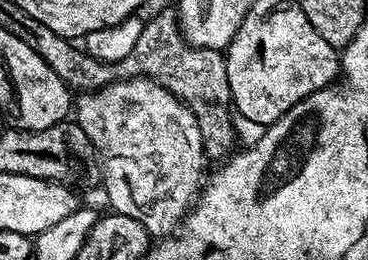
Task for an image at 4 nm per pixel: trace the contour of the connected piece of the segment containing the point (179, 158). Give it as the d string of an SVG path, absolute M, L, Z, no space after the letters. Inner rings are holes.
M136 76L132 80L117 80L89 94L79 95L76 100L76 122L80 130L88 134L88 142L92 142L100 168L102 164L102 172L106 175L102 184L110 199L109 207L128 218L136 218L136 222L140 222L151 237L166 238L177 232L204 180L202 135L198 120L189 106L176 99L156 80Z

